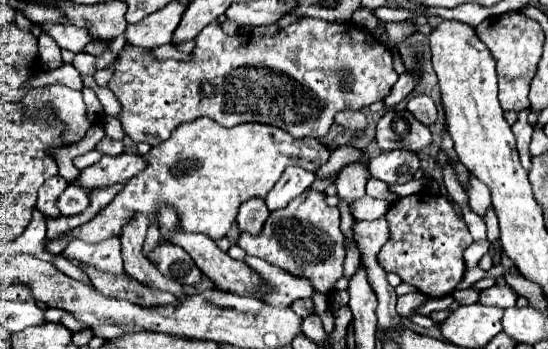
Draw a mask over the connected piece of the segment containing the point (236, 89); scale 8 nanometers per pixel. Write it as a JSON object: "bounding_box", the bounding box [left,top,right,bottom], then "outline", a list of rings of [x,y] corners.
{"bounding_box":[108,18,398,146],"outline":[[[300,18],[274,36],[228,36],[222,32],[218,22],[212,22],[194,40],[196,46],[190,60],[182,62],[154,60],[148,50],[136,50],[130,46],[118,54],[114,80],[108,88],[122,102],[120,122],[134,142],[156,146],[164,142],[176,126],[200,116],[228,128],[242,122],[262,122],[278,126],[294,138],[322,138],[334,124],[334,114],[338,110],[362,110],[372,102],[384,100],[398,80],[398,72],[392,66],[392,54],[368,30],[362,32],[354,22],[334,24],[320,22],[318,18]]]}

